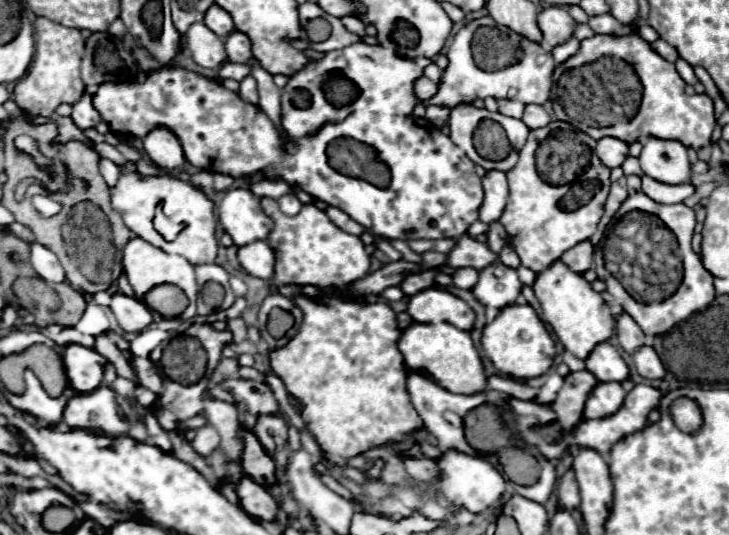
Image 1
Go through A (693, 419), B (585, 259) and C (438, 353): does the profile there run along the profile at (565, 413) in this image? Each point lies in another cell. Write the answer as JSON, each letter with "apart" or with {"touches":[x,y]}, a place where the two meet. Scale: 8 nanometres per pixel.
{"A":"apart","B":"apart","C":"apart"}

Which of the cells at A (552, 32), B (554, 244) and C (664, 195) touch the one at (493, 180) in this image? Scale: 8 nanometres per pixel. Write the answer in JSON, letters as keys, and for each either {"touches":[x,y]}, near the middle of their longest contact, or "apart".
{"A":"apart","B":{"touches":[507,197]},"C":"apart"}

